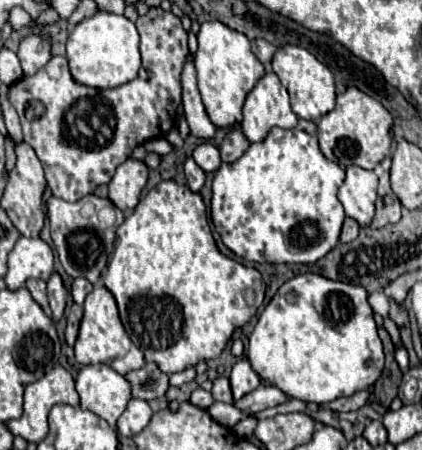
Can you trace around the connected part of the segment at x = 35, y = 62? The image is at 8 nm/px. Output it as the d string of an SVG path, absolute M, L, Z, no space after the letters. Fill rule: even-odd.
M30 35L20 43L18 57L26 75L34 75L40 67L50 61L50 41L38 35Z

